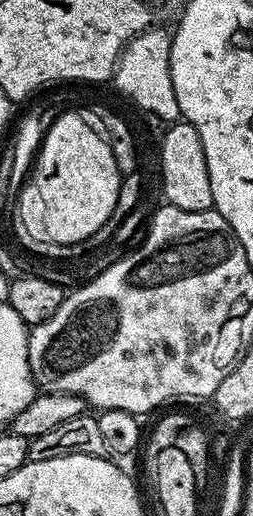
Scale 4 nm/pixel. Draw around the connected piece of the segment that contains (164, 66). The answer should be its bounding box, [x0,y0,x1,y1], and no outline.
[114,25,180,125]

